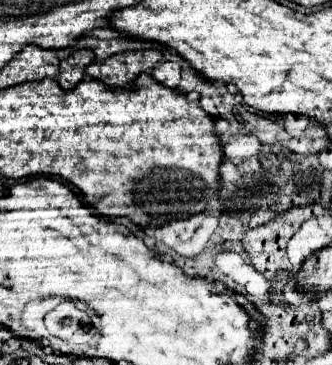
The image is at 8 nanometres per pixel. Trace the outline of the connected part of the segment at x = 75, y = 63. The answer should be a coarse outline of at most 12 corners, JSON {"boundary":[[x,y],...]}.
{"boundary":[[91,49],[73,51],[61,61],[57,83],[69,91],[95,61]]}

